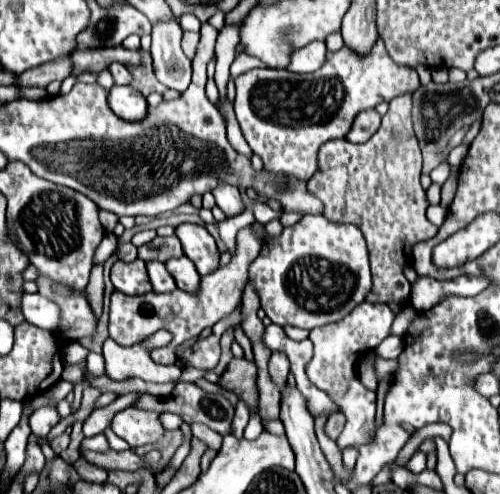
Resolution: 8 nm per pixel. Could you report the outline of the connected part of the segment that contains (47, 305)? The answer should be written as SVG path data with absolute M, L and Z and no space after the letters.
M24 294L22 298L22 314L24 318L38 326L38 328L56 328L58 320L60 320L60 312L56 308L56 304L40 294Z

